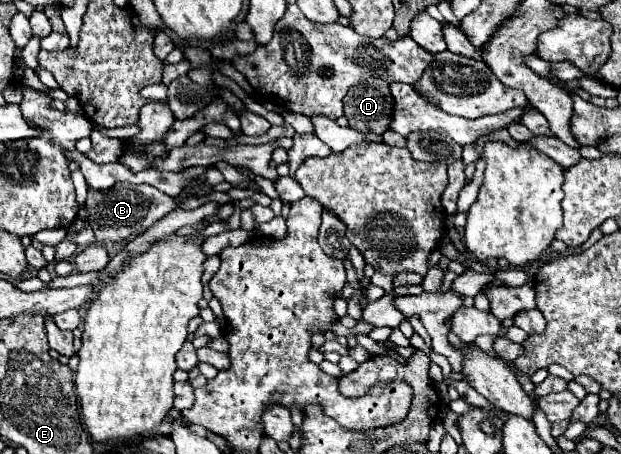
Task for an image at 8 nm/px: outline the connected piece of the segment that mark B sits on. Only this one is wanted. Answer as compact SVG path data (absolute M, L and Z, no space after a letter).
M117 182L109 190L89 190L87 192L87 218L85 222L93 228L97 244L117 244L127 242L143 234L151 224L161 220L171 210L179 208L179 200L163 194L149 184L129 184Z

